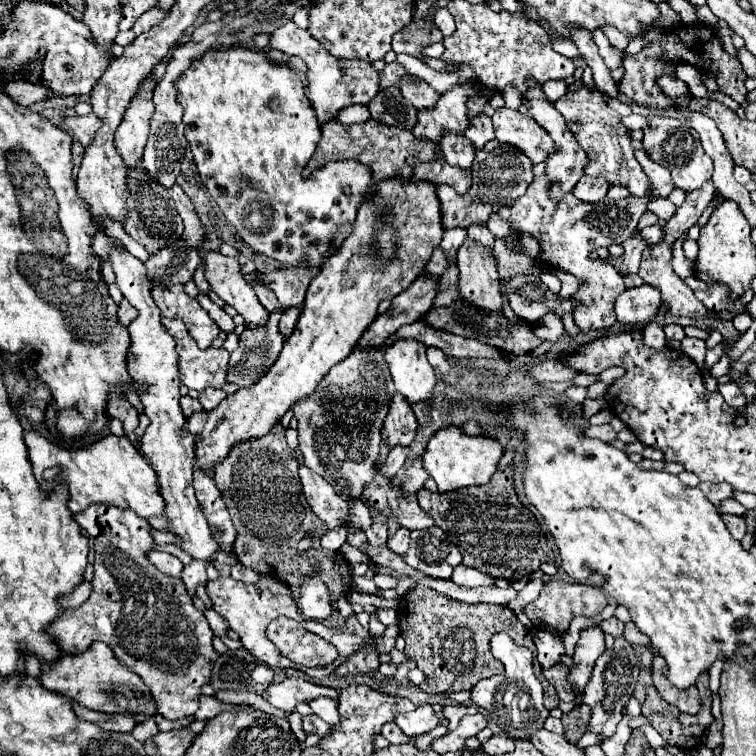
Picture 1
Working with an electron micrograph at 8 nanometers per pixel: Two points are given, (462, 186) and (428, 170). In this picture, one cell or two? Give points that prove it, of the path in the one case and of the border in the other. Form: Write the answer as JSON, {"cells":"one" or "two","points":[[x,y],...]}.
{"cells":"one","points":[[437,177]]}

